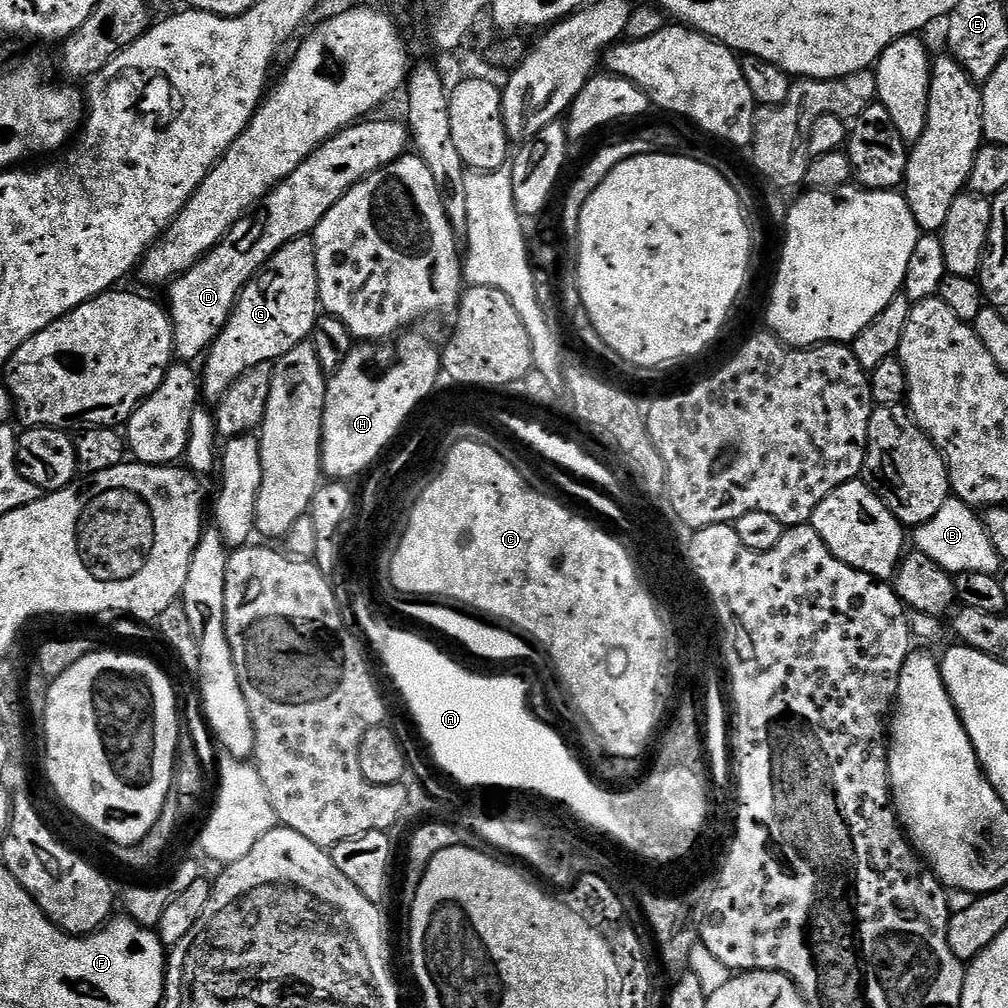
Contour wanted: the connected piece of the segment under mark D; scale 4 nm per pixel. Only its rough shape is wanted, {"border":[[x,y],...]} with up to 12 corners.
{"border":[[407,123],[330,137],[167,285],[177,361],[354,185],[409,151]]}

